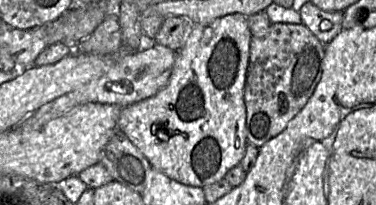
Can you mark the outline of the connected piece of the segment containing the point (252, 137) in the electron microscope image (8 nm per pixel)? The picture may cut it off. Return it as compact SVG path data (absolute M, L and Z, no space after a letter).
M302 23L272 24L264 37L252 37L244 90L247 144L260 148L306 105L321 79L324 53L325 45Z

